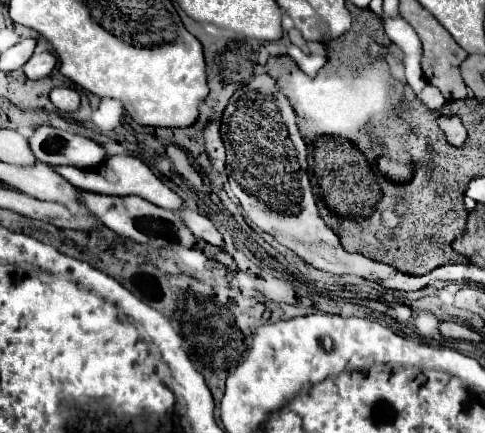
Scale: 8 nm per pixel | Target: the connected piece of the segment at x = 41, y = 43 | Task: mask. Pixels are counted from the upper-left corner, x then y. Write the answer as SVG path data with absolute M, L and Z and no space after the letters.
M40 37L31 60L23 66L23 70L29 76L29 80L41 80L51 74L51 70L55 68L55 62L57 62L57 58L55 58L51 46L47 44L47 40Z

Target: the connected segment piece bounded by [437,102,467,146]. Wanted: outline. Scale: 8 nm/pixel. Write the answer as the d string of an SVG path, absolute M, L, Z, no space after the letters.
M451 102L443 104L443 106L437 110L439 114L447 114L447 116L439 116L439 118L437 118L437 124L439 124L439 128L447 134L447 140L449 140L451 144L461 146L463 140L467 138L467 130L463 128L461 120L457 118L457 114L449 114L449 112L447 112L447 106L449 106L449 104L451 104Z

